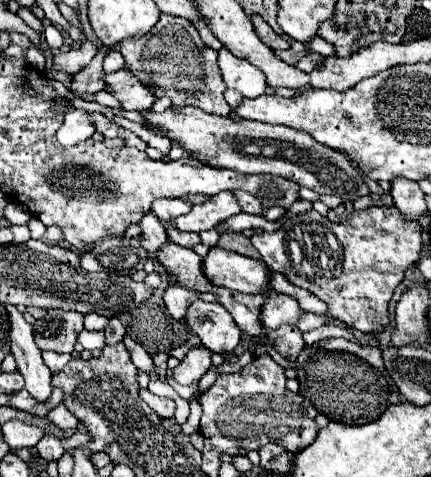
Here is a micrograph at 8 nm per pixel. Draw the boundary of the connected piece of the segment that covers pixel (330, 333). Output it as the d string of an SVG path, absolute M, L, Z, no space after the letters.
M323 325L319 328L303 333L303 339L306 345L312 345L324 339L339 337L345 338L351 342L359 343L351 332L333 325Z

